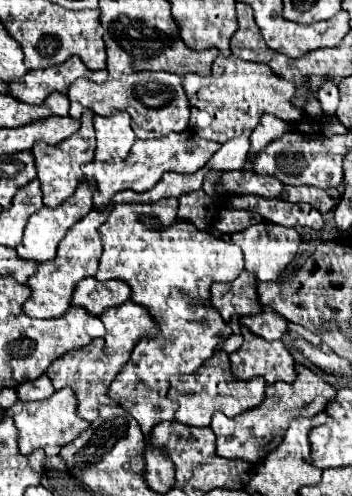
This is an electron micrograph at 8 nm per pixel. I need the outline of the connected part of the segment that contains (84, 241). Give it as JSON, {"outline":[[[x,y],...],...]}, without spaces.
{"outline":[[[111,205],[105,211],[87,213],[87,217],[83,217],[79,223],[75,223],[67,231],[67,235],[63,237],[63,241],[57,247],[57,257],[53,261],[45,261],[43,265],[39,265],[35,275],[31,275],[27,279],[25,285],[31,289],[31,297],[23,303],[23,311],[29,317],[37,317],[37,319],[61,317],[71,305],[71,293],[75,289],[75,283],[85,279],[85,277],[93,277],[97,273],[99,257],[101,257],[101,251],[103,251],[101,237],[99,237],[99,227],[103,225],[109,211],[111,211]]]}

